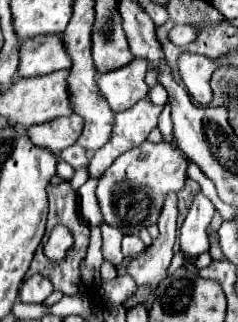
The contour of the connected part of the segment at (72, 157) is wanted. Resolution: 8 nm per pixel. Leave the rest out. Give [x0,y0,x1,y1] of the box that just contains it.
[59,144,89,170]

